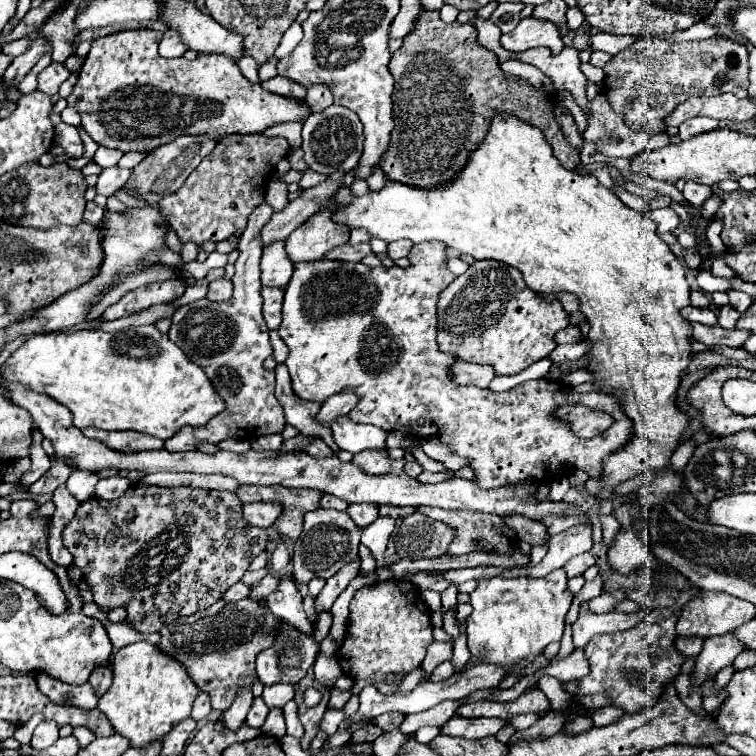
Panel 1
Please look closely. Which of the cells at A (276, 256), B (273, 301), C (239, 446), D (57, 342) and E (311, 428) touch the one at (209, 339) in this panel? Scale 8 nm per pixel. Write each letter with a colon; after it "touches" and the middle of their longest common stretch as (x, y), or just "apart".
A: touches (260, 267)
B: touches (262, 310)
C: touches (233, 438)
D: touches (207, 377)
E: touches (278, 399)

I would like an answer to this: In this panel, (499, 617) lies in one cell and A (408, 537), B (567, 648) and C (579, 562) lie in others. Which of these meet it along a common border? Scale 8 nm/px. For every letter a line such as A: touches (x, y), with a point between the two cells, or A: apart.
A: apart
B: touches (562, 633)
C: touches (566, 574)

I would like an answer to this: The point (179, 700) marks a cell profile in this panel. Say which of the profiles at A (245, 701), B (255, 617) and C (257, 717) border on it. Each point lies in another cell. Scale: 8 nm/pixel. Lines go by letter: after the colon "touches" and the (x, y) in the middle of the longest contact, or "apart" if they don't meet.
A: apart
B: touches (182, 666)
C: apart

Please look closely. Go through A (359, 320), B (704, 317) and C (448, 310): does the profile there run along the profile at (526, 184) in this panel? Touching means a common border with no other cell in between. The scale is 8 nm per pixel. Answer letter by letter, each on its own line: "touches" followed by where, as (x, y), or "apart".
A: touches (623, 444)
B: touches (683, 316)
C: touches (513, 267)

